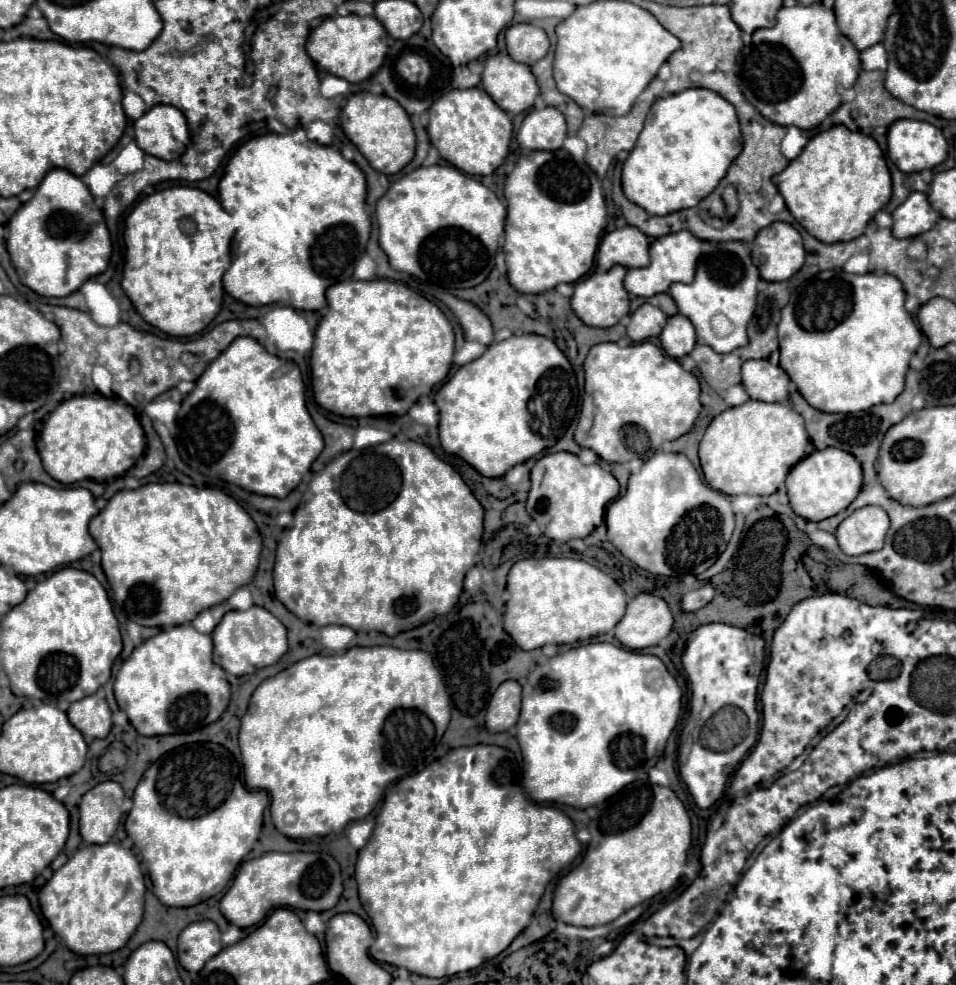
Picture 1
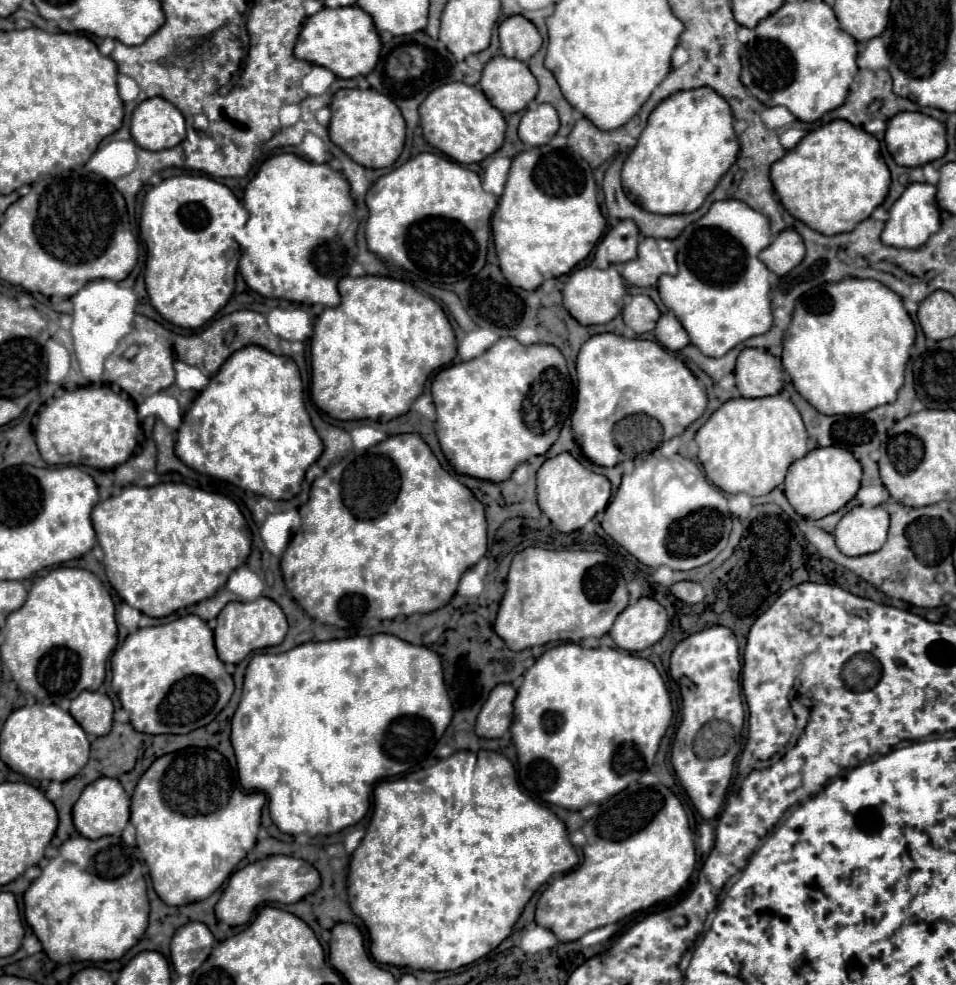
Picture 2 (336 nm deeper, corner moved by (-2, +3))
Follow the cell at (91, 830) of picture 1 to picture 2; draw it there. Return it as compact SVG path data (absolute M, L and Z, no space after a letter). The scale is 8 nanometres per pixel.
M99 778L93 784L85 786L79 800L73 806L73 824L81 836L97 840L101 836L121 836L123 828L129 822L129 798L115 778Z

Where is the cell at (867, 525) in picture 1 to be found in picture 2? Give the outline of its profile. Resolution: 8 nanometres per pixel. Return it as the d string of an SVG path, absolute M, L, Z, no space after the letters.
M855 506L839 520L833 536L837 548L845 556L863 556L877 552L885 544L887 528L889 514L885 508Z

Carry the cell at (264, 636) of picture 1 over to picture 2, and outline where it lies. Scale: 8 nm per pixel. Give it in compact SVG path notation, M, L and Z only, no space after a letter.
M257 598L255 602L229 602L217 616L215 648L217 656L227 664L239 664L249 652L277 646L287 634L287 620L283 610L269 598Z

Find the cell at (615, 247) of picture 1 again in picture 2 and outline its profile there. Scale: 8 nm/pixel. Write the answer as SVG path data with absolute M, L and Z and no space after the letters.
M621 220L597 244L593 262L597 268L607 268L609 264L635 260L637 258L637 244L639 244L637 224L633 220Z

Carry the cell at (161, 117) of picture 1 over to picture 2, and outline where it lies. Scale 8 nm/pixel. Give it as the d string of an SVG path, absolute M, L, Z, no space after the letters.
M149 98L131 116L131 136L145 150L173 148L185 140L185 118L165 98Z

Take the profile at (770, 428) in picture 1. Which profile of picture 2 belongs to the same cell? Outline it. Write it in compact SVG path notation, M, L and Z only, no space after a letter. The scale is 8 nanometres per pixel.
M781 394L727 400L697 430L695 442L699 446L697 458L703 464L707 478L727 494L769 494L783 484L787 468L809 452L801 414L795 404Z

